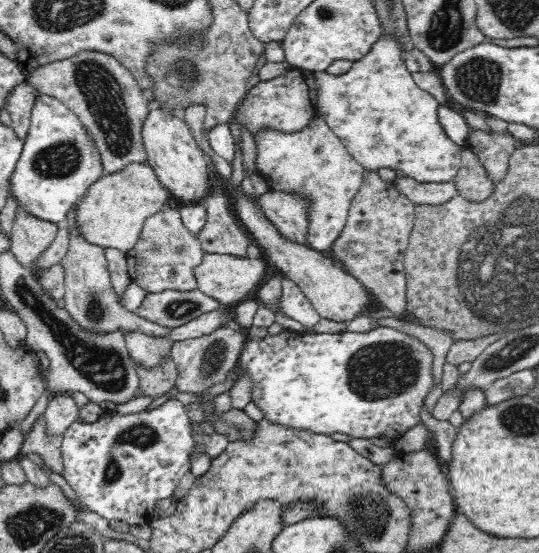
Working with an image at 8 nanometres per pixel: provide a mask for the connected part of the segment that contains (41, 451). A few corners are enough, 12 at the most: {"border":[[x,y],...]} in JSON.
{"border":[[43,415],[29,428],[22,455],[64,472],[62,436],[47,436]]}

